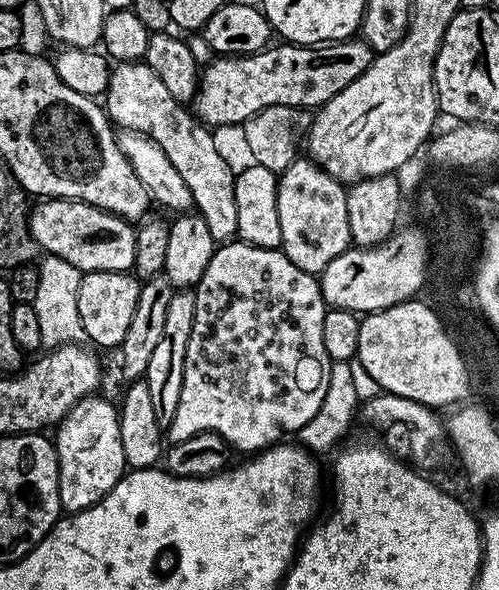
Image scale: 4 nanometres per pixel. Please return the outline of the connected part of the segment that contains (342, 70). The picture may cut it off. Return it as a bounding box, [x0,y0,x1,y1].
[192,38,376,128]

